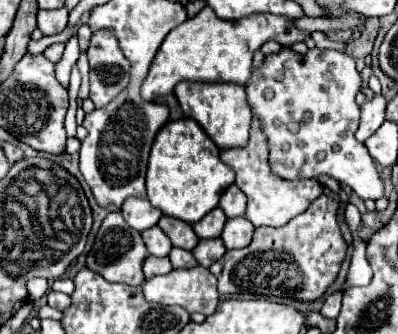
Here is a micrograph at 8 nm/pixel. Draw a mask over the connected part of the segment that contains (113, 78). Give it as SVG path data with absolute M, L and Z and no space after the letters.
M109 29L93 33L87 49L91 65L91 99L97 109L115 99L131 81L131 63Z

